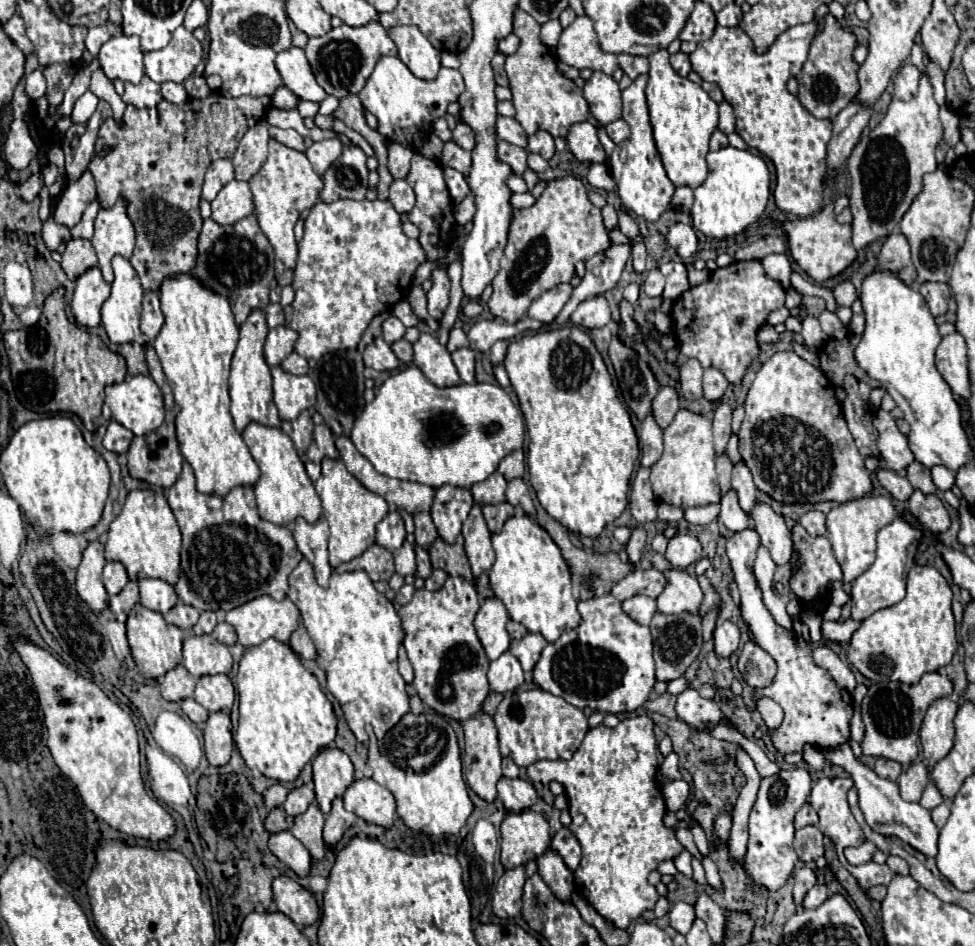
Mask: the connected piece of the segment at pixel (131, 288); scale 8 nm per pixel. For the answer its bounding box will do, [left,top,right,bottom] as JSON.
[102,256,142,344]

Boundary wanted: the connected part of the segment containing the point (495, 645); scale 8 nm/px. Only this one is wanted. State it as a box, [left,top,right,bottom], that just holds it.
[474,598,510,660]

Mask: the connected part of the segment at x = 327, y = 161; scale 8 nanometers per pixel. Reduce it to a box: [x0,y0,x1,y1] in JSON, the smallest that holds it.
[306,138,342,174]

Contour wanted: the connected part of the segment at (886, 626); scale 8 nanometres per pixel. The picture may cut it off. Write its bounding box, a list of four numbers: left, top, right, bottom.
[848,566,958,684]

